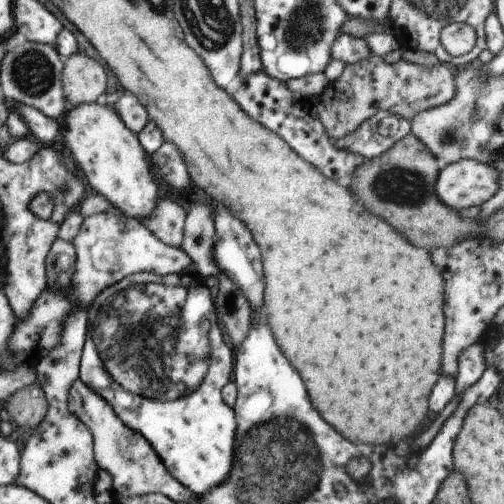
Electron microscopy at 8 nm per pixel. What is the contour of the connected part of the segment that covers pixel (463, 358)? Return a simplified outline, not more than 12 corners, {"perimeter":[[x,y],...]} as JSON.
{"perimeter":[[482,344],[459,356],[454,394],[473,386],[485,370]]}

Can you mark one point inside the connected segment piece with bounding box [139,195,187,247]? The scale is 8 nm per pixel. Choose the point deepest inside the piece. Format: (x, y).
(167, 220)

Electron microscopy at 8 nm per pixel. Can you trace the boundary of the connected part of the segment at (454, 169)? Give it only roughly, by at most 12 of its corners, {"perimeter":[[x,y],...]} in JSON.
{"perimeter":[[480,161],[447,163],[436,195],[461,210],[487,202],[500,173]]}

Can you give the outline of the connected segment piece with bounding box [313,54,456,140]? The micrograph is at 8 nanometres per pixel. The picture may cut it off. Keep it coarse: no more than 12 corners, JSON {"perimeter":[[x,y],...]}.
{"perimeter":[[370,54],[313,106],[339,140],[378,110],[410,121],[448,103],[446,63]]}

